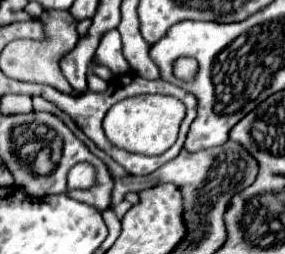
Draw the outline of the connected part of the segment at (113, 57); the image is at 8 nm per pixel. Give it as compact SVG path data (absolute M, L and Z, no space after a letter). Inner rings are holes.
M109 30L101 36L99 48L97 48L93 60L99 62L99 64L105 64L107 68L111 68L111 72L117 74L117 76L127 74L131 70L129 62L121 54L121 36L119 36L117 30Z

